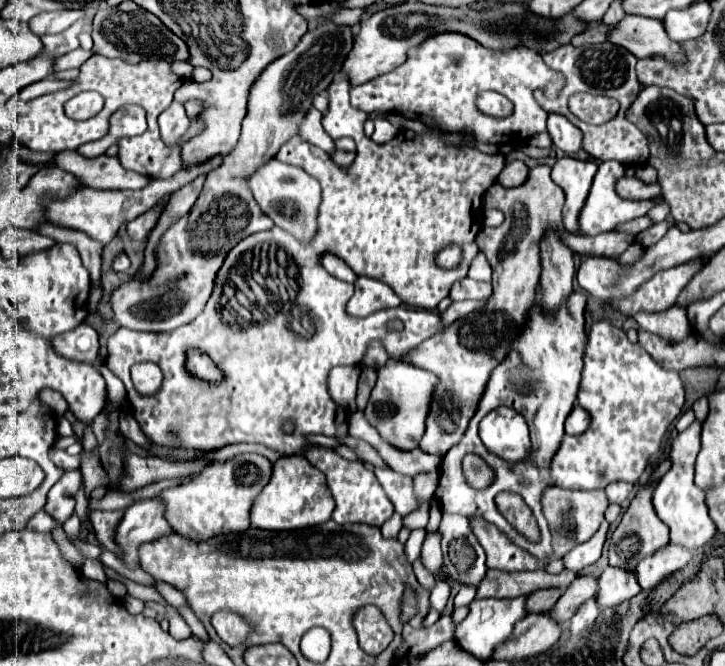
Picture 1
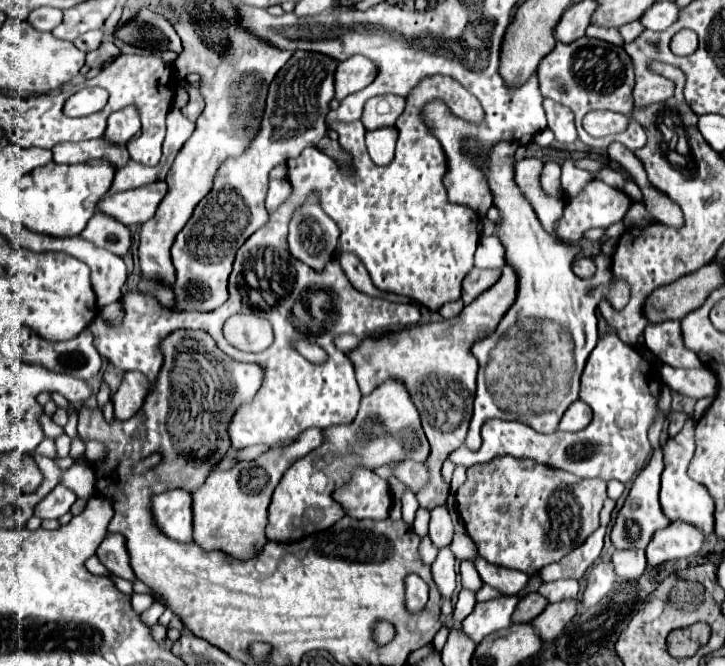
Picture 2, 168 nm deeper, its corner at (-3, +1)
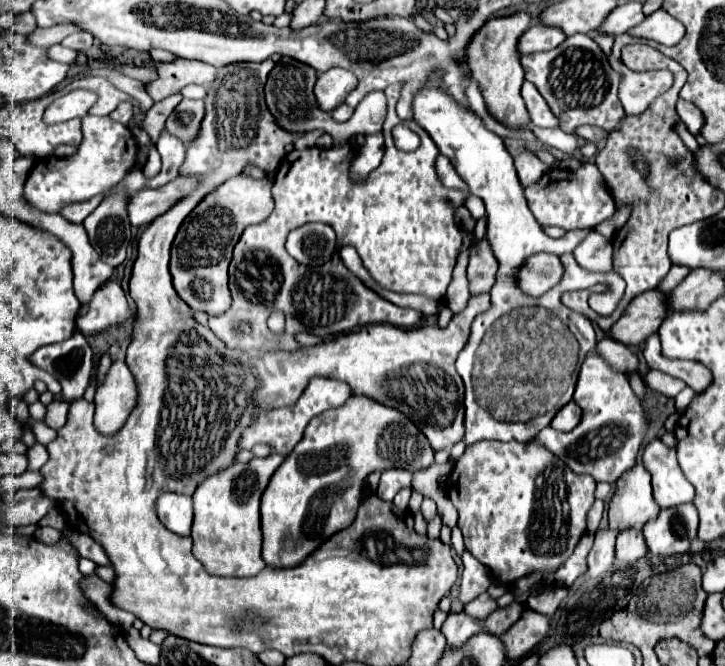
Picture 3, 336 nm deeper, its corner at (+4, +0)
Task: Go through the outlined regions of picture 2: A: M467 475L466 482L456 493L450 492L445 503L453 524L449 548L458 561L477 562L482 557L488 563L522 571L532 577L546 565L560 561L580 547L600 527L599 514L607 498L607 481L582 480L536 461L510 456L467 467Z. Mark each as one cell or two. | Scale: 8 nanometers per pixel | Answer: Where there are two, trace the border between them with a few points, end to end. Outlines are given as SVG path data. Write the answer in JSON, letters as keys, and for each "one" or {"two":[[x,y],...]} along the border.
{"A":{"two":[[454,493],[458,516],[467,534],[473,540],[479,556]]}}

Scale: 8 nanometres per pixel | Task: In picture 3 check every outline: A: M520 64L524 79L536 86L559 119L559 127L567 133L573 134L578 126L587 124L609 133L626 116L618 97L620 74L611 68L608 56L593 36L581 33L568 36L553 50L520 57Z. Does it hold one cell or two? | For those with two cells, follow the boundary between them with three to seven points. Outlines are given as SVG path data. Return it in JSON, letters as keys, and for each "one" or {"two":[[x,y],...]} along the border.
{"A":"one"}

